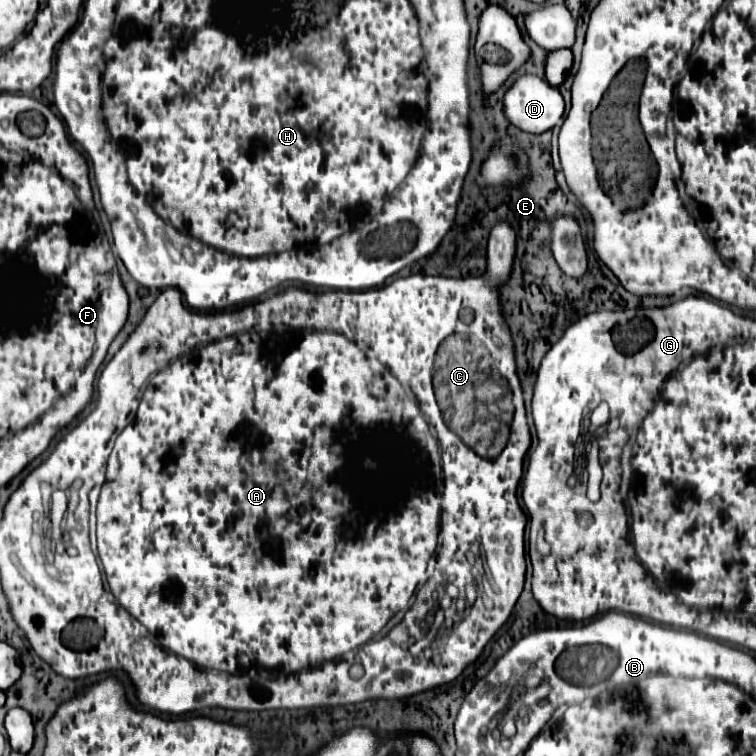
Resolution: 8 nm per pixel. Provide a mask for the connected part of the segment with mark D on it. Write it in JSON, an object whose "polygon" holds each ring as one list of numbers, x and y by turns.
{"polygon":[[536,75,518,77,504,93,502,103,504,103,504,117,508,119,508,123,532,135,540,135,554,129,564,117,564,99,560,91,550,83,546,83,546,79,540,79]]}

